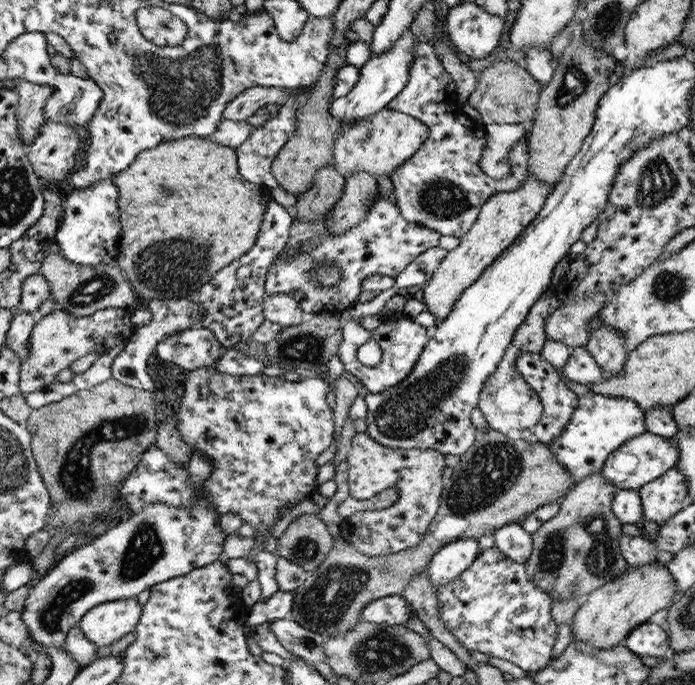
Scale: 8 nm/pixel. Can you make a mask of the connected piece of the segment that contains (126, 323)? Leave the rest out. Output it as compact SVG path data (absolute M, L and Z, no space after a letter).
M109 307L80 318L56 309L44 317L38 317L33 328L30 358L21 362L21 392L29 393L53 384L58 373L68 369L74 361L90 352L104 354L115 346L125 345L135 329L132 309L127 308Z

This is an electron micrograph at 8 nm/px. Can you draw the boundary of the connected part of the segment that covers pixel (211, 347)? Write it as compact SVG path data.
M198 326L175 332L165 342L158 342L156 353L161 360L170 361L190 372L212 367L227 353L227 347L218 342L211 330Z

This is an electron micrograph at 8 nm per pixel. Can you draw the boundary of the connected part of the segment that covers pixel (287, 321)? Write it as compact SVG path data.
M288 294L267 296L264 300L263 315L265 320L276 323L280 328L291 327L307 319L300 304Z

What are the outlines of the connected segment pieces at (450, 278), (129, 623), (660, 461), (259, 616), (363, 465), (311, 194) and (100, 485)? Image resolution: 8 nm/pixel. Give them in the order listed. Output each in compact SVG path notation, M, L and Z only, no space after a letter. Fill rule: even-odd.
M527 172L526 180L520 188L497 192L482 204L476 223L463 238L459 238L460 245L448 252L420 291L419 297L426 304L426 311L436 316L437 325L442 324L452 312L452 305L456 305L464 290L473 285L507 246L512 245L525 228L531 225L551 191L552 186L547 182L538 180Z
M136 596L114 600L89 609L78 626L84 631L85 637L100 648L115 644L132 633L142 611Z
M646 432L627 440L622 446L613 450L601 468L601 474L615 486L616 490L637 490L656 478L660 478L667 470L674 468L678 459L679 450L674 438L668 440L663 436Z
M278 589L265 601L258 601L249 608L250 626L260 626L264 622L272 622L282 618L288 618L294 604L295 591L282 592Z
M356 433L350 444L348 462L349 496L355 500L369 500L386 488L397 488L398 497L390 508L362 510L343 519L341 539L366 556L386 556L417 545L427 533L430 523L440 509L442 470L445 455L432 448L393 449L378 444L368 433Z
M332 162L319 170L314 185L298 196L293 220L295 217L302 221L316 221L322 214L327 214L343 195L346 181L344 174L338 174Z
M110 379L101 382L92 388L75 392L58 402L31 411L28 420L24 425L30 430L30 432L32 432L32 449L36 459L36 466L38 470L40 470L41 477L44 479L46 486L48 486L48 489L50 490L53 502L49 522L47 522L45 528L42 528L42 530L50 530L50 532L55 534L57 532L59 533L60 530L68 530L68 528L72 530L72 526L78 524L80 529L75 532L80 532L84 526L88 526L92 521L98 520L102 514L108 512L108 510L112 511L115 508L117 492L121 489L125 478L137 468L138 462L141 461L142 453L149 448L150 444L155 444L156 416L154 416L154 412L156 412L156 404L154 404L154 396L152 396L152 393L152 391L134 388L133 386L128 386L126 383L120 382L119 380Z

